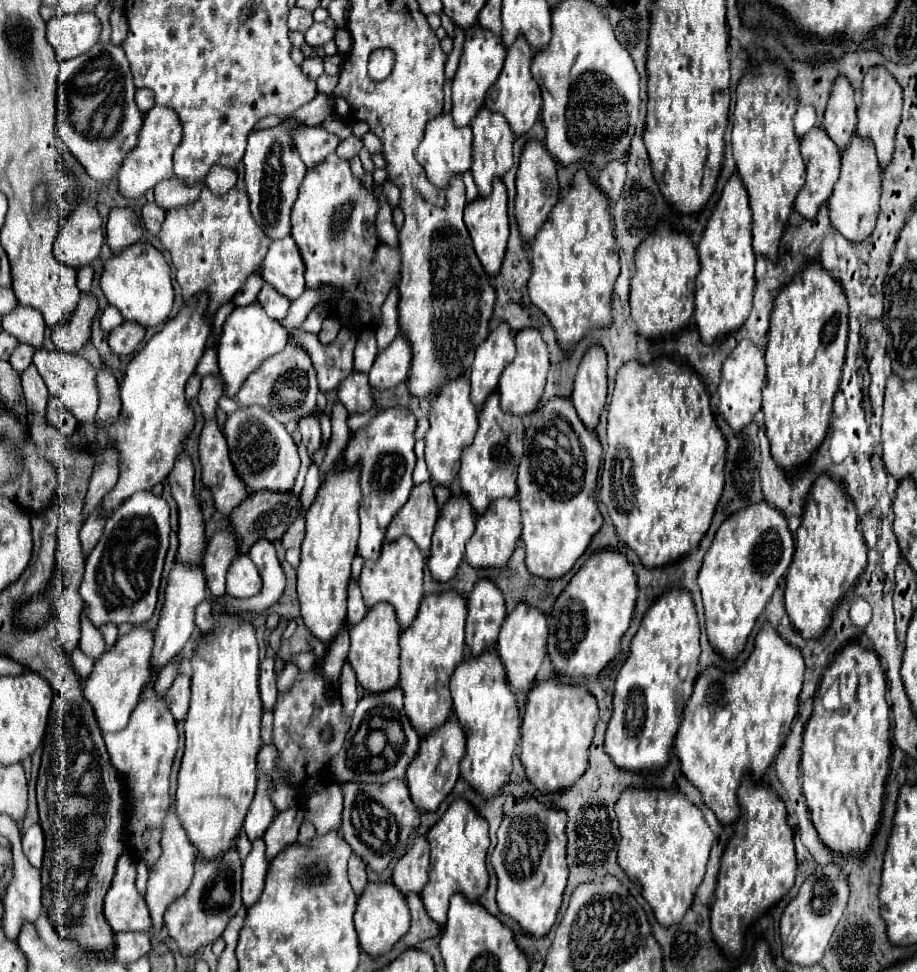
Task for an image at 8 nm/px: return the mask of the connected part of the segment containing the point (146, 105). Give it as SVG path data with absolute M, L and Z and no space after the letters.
M137 89L137 93L135 93L135 103L137 103L137 107L139 107L141 113L149 111L149 109L155 105L155 101L153 101L153 91L149 91L149 89Z

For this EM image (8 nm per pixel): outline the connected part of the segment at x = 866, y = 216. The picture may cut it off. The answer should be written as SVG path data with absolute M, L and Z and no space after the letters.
M855 135L845 153L841 155L841 177L835 183L833 195L829 197L831 225L851 243L867 239L875 227L879 211L879 195L881 195L881 169L877 165L875 151L867 139Z

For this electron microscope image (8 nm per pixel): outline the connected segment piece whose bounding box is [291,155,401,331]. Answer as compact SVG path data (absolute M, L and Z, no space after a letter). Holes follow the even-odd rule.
M333 155L321 167L307 171L299 187L299 197L291 211L291 235L305 263L305 287L319 289L331 285L331 301L319 301L319 305L325 305L325 309L333 313L343 327L353 327L355 331L377 327L381 319L381 305L385 303L389 291L397 287L401 265L399 249L389 247L375 235L375 229L369 229L369 223L373 223L373 219L365 217L371 217L373 213L377 215L379 201L371 197L367 189L363 189L365 187L362 187L361 180L353 176L349 162ZM349 199L353 201L353 217L345 219L345 225L333 227L331 213ZM361 207L365 209L365 215L361 213Z

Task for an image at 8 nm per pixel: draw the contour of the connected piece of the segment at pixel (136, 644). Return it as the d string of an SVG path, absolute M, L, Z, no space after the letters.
M135 627L127 631L123 637L119 637L113 649L109 647L103 653L103 657L95 661L93 671L83 683L83 697L93 707L97 725L103 733L117 733L127 725L131 711L141 697L141 689L151 677L151 649L153 649L153 631Z

